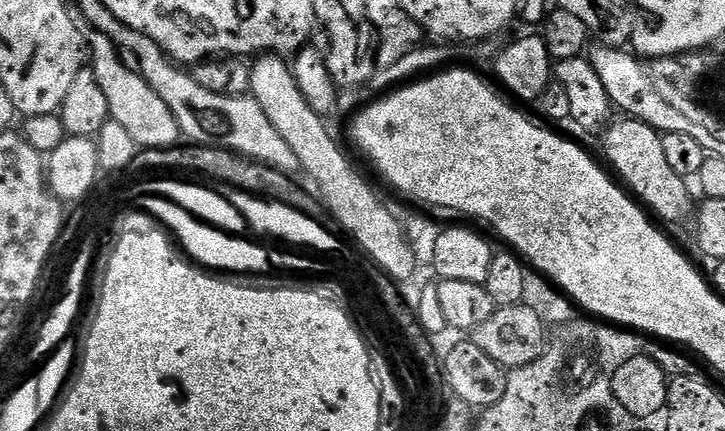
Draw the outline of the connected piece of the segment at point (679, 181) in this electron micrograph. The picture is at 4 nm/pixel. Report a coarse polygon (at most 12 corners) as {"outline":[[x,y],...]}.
{"outline":[[613,119],[602,132],[611,171],[649,213],[694,212],[661,133]]}

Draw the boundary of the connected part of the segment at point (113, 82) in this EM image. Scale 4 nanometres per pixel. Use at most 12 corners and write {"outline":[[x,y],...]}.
{"outline":[[89,31],[92,72],[141,149],[173,147],[179,122],[125,63]]}

